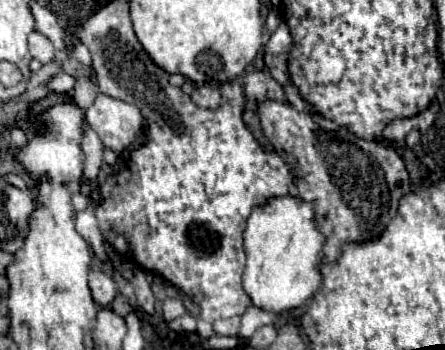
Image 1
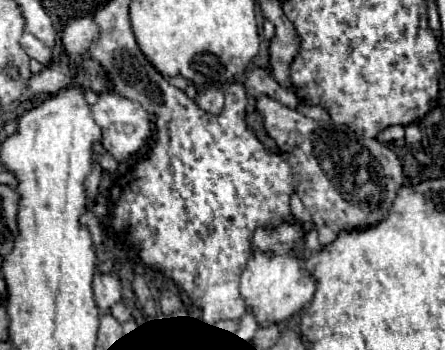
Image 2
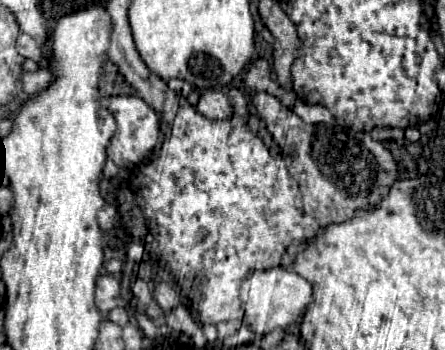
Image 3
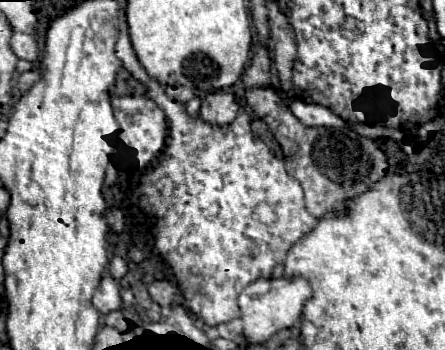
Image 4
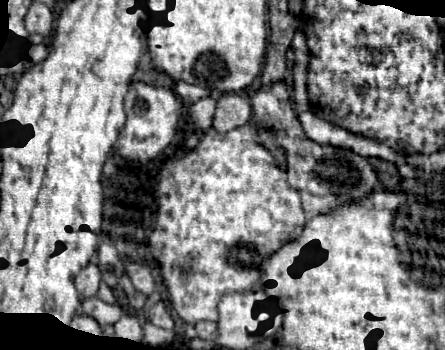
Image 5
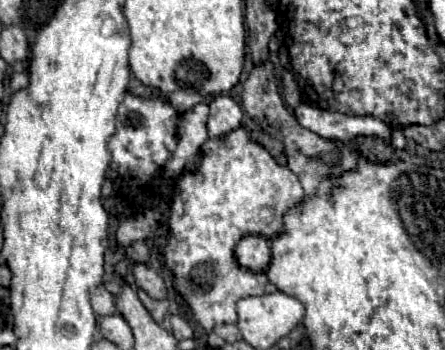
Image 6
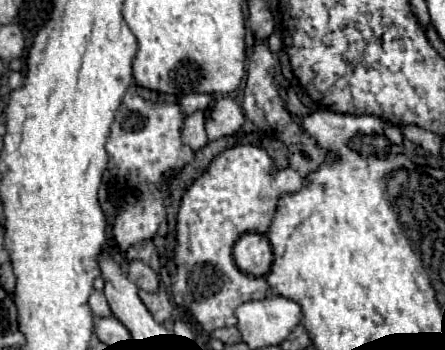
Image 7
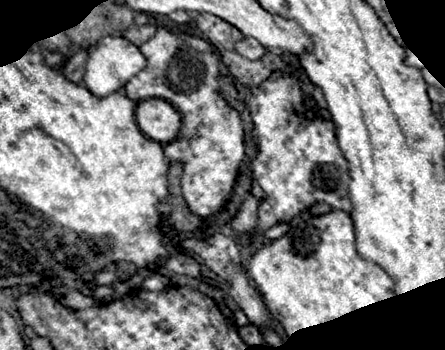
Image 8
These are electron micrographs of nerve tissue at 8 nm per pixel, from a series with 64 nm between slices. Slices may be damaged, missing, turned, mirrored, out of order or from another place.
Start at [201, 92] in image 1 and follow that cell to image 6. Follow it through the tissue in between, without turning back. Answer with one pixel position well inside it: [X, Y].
[226, 115]

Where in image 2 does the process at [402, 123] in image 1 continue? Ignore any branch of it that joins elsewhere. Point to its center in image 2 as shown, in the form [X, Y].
[392, 134]

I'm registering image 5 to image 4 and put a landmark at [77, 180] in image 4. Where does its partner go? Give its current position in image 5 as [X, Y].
[78, 160]

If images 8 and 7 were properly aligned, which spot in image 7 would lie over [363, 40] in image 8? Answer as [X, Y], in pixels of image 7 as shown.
[35, 226]

